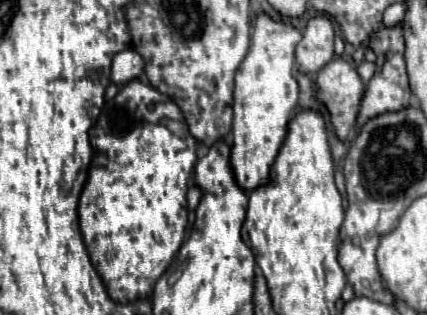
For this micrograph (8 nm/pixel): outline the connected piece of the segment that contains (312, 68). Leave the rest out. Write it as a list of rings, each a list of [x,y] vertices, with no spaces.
[[[312,17],[296,47],[296,65],[300,73],[314,75],[334,57],[334,29],[328,17]]]

